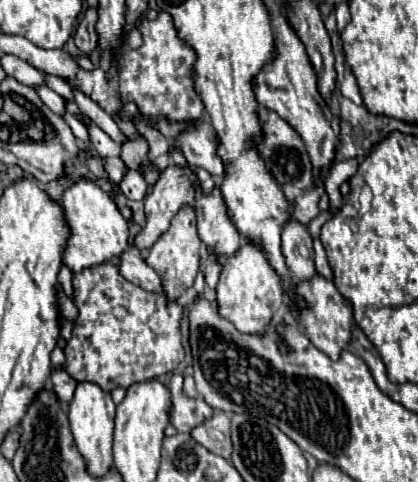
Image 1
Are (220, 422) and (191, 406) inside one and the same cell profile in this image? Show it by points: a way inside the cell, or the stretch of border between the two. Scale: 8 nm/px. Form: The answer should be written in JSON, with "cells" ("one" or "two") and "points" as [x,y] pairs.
{"cells":"two","points":[[190,433],[191,429],[194,429],[197,425],[200,425],[201,423],[203,423],[203,421],[210,419],[213,416],[214,410]]}

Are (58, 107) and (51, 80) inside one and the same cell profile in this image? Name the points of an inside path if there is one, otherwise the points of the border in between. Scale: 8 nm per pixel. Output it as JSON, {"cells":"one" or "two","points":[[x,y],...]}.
{"cells":"two","points":[[45,84],[47,84],[51,89],[53,89],[55,93],[58,93],[59,95],[61,95],[61,97],[64,97],[65,100]]}

